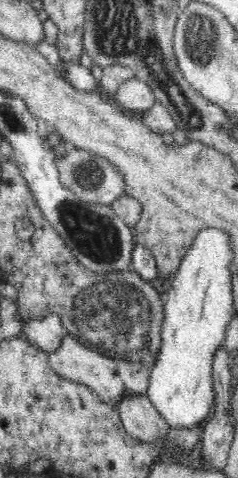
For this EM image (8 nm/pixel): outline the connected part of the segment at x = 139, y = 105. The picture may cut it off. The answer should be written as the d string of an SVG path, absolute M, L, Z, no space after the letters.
M137 77L122 82L113 94L122 108L149 110L156 102L151 87Z

